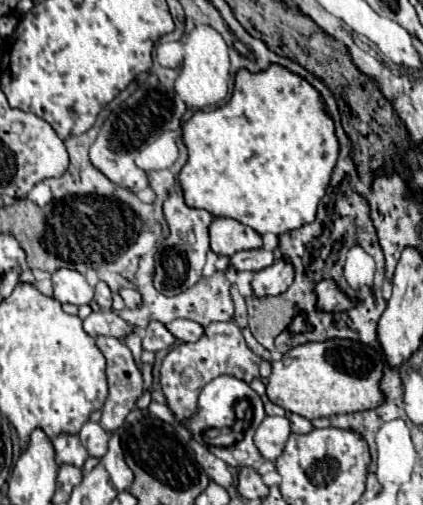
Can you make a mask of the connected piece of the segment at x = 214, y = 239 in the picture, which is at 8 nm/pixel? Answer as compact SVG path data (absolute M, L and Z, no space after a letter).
M221 217L213 219L209 235L211 235L211 251L225 257L231 257L239 251L263 247L261 237L251 227L241 225L235 219L221 219Z

